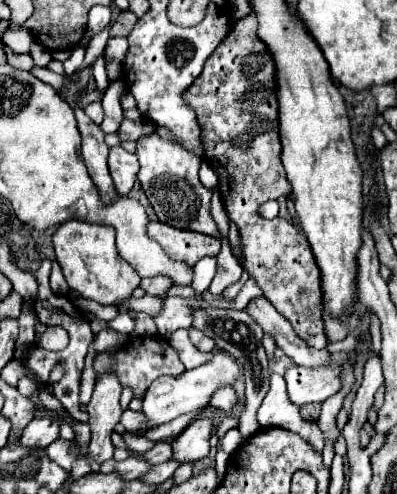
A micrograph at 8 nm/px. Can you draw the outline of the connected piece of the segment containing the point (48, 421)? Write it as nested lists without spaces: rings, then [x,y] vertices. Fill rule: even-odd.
[[[44,416],[44,418],[32,420],[24,428],[24,434],[22,434],[20,442],[28,448],[44,448],[44,446],[50,446],[56,438],[60,438],[58,420],[50,418],[50,416]]]

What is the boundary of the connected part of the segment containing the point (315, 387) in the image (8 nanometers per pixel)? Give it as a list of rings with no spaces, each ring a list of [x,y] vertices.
[[[358,348],[352,352],[336,352],[328,366],[320,366],[320,370],[308,370],[306,366],[292,366],[286,372],[288,396],[296,406],[304,406],[310,402],[324,402],[340,390],[340,366],[354,360]]]

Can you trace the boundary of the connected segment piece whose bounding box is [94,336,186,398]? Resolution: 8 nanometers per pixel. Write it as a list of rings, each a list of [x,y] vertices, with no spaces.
[[[138,336],[130,340],[126,346],[122,346],[116,354],[98,354],[94,360],[94,370],[96,370],[96,380],[104,372],[116,372],[118,380],[122,386],[132,388],[136,398],[144,398],[148,386],[162,374],[168,376],[180,376],[186,368],[178,358],[178,352],[170,346],[170,342],[162,336]]]

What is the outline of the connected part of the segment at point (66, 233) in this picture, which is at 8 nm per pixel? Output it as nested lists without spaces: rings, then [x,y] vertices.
[[[72,218],[60,224],[56,234],[52,236],[52,242],[56,250],[56,260],[64,272],[68,286],[76,290],[82,298],[118,306],[124,300],[132,298],[132,292],[140,286],[138,272],[118,256],[114,232],[108,226],[88,224]]]

